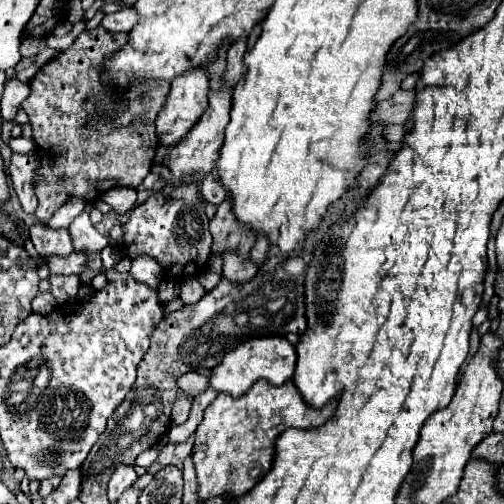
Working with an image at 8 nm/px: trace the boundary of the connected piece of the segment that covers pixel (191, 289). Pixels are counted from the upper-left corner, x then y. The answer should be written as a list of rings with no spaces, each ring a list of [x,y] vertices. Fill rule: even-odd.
[[[189,278],[189,282],[183,282],[179,298],[181,298],[183,306],[191,306],[191,304],[199,302],[199,300],[203,298],[203,294],[205,294],[205,290],[203,290],[201,284],[197,282],[197,278]]]

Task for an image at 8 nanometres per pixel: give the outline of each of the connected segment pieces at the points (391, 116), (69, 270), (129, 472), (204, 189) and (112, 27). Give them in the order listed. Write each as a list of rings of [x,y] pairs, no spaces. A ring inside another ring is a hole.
[[[397,90],[391,100],[379,102],[377,110],[371,114],[371,124],[403,124],[415,106],[413,90]]]
[[[73,252],[69,258],[49,258],[49,274],[75,274],[75,272],[83,272],[85,270],[85,258],[81,258],[81,254]]]
[[[117,466],[117,470],[113,472],[113,476],[109,480],[109,490],[107,490],[109,502],[117,502],[121,498],[121,494],[135,484],[135,480],[137,480],[137,474],[135,474],[133,466]]]
[[[209,174],[209,178],[205,178],[205,182],[201,182],[201,196],[209,202],[219,206],[221,202],[227,200],[225,190],[221,190],[221,184],[217,184],[217,174]]]
[[[125,8],[115,14],[105,14],[101,20],[101,28],[109,32],[129,32],[129,26],[137,22],[137,12],[133,8]]]

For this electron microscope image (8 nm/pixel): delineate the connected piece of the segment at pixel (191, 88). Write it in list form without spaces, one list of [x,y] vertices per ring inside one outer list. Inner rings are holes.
[[[185,74],[185,78],[173,82],[167,102],[155,120],[157,138],[163,146],[171,148],[191,132],[207,110],[207,94],[209,80],[205,74]]]

